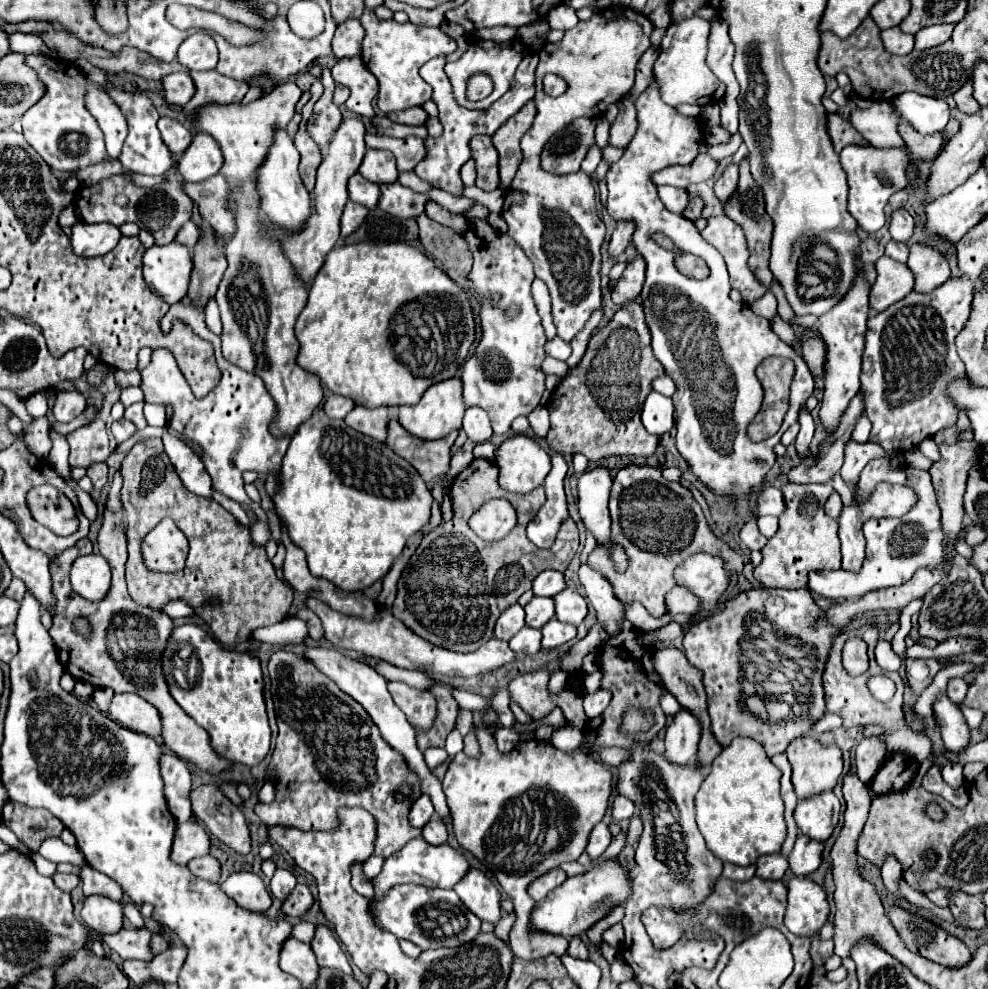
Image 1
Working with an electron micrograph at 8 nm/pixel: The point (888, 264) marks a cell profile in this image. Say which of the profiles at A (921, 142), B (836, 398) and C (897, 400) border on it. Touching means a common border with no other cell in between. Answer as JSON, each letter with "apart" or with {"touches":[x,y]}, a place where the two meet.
{"A":"apart","B":{"touches":[868,295]},"C":{"touches":[896,301]}}

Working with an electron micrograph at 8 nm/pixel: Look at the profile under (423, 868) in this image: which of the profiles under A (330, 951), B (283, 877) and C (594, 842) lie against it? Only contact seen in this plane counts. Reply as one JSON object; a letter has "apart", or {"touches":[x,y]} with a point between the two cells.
{"A":"apart","B":"apart","C":"apart"}

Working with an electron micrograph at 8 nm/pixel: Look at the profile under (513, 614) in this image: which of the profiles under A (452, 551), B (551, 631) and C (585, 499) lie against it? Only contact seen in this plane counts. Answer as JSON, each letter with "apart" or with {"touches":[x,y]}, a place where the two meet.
{"A":{"touches":[499,616]},"B":"apart","C":"apart"}

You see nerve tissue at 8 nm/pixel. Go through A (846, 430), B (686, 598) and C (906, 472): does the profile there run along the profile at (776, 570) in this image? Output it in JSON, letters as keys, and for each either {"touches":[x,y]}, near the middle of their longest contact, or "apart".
{"A":{"touches":[810,483]},"B":"apart","C":{"touches":[820,569]}}

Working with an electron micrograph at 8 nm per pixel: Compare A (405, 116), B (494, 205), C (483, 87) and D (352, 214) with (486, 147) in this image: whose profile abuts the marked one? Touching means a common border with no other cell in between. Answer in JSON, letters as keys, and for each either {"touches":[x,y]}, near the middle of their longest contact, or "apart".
{"A":"apart","B":{"touches":[485,190]},"C":"apart","D":"apart"}

